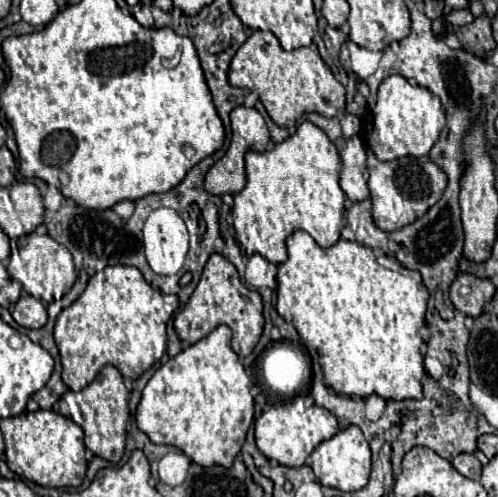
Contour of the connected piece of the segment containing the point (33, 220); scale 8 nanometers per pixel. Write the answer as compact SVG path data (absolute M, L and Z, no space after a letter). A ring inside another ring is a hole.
M18 182L10 186L10 198L14 208L20 212L24 228L32 232L44 216L44 204L38 188L32 182Z

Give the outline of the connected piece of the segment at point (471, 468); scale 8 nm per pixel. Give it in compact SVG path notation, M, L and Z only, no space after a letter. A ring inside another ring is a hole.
M458 454L454 460L452 460L452 466L466 478L470 480L480 480L480 470L482 470L482 464L480 460L474 456L474 454Z

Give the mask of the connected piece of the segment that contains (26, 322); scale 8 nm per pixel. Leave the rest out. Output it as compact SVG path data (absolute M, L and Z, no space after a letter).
M22 294L14 306L12 318L24 328L42 328L48 320L48 314L40 300L36 300L30 294Z

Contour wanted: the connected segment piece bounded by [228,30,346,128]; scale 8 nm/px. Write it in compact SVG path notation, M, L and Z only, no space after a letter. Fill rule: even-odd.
M256 30L234 54L228 70L228 82L236 88L248 88L258 94L268 116L282 128L294 126L302 114L318 112L322 116L336 116L338 108L346 104L346 90L334 78L330 68L320 58L318 50L296 48L286 52L272 32Z

